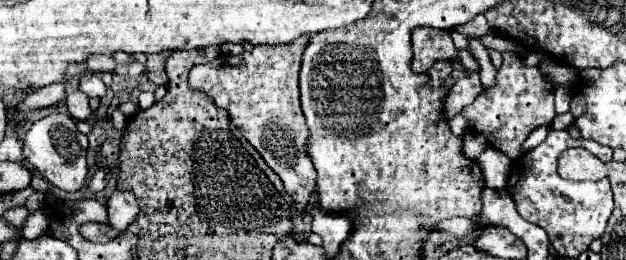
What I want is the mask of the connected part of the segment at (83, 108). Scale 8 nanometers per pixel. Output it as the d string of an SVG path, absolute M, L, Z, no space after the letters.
M73 92L65 98L67 104L67 112L75 118L75 120L89 120L93 116L93 110L89 106L89 98L83 92Z

